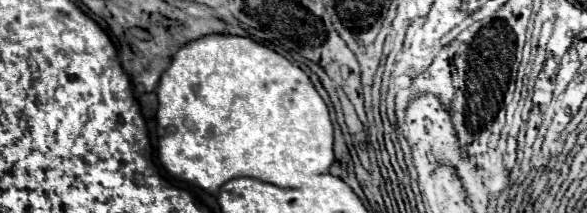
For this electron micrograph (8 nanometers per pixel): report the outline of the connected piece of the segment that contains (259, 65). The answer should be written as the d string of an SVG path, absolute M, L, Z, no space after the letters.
M207 35L195 41L189 41L185 47L181 47L175 57L171 67L161 75L161 81L157 86L157 135L159 144L159 161L161 165L177 179L199 185L207 193L215 195L223 183L235 177L255 177L265 183L273 183L277 187L290 189L313 189L318 183L322 185L322 180L317 179L317 175L326 174L334 161L334 129L330 119L329 109L323 103L321 95L315 91L311 85L309 77L293 63L289 63L283 55L255 43L249 37L235 37L235 35Z

